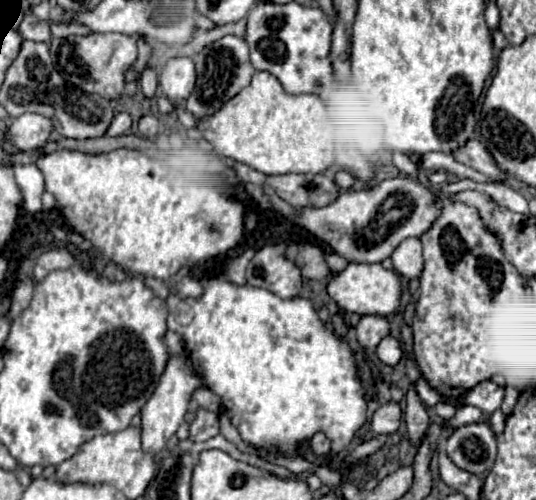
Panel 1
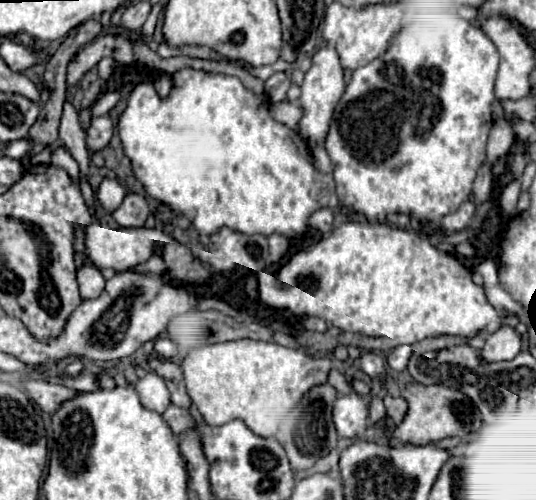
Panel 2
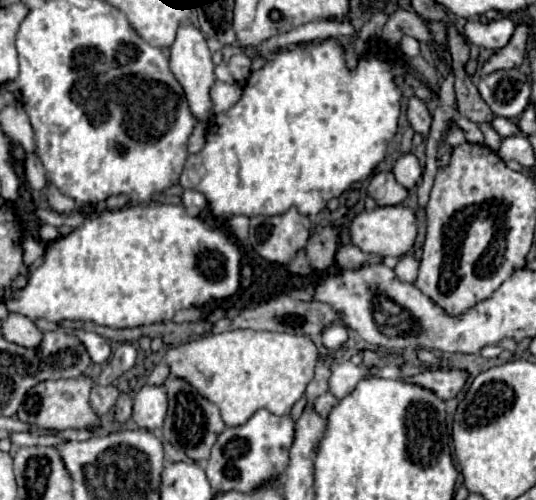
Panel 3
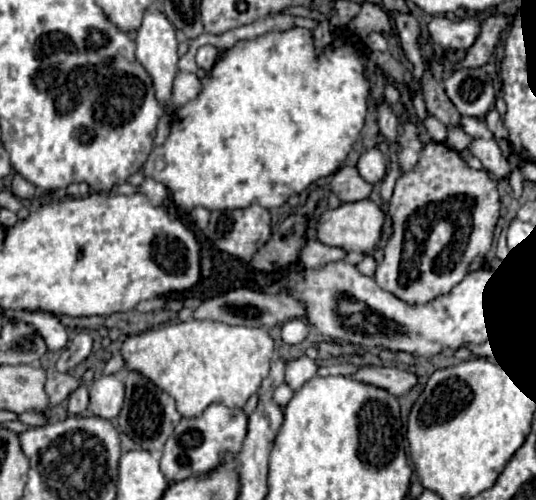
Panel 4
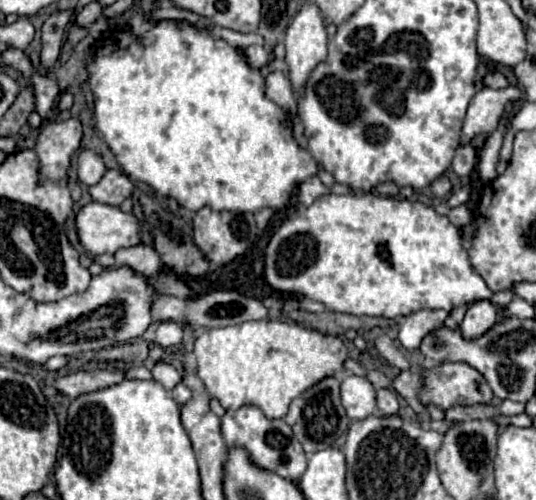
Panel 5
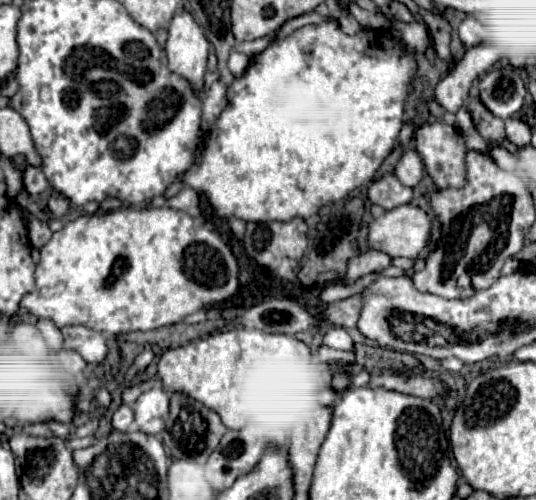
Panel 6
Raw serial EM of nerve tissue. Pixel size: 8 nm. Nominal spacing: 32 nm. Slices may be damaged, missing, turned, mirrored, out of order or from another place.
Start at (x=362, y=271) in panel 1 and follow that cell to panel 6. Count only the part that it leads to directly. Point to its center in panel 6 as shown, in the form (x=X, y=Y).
(x=402, y=233)

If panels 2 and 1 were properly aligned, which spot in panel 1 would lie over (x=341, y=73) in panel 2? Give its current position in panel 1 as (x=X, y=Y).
(x=140, y=426)

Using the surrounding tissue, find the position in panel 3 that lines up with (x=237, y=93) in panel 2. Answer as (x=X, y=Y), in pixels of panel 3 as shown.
(x=279, y=72)

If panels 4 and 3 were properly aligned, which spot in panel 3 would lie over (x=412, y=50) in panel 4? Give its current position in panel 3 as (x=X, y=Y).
(x=445, y=53)

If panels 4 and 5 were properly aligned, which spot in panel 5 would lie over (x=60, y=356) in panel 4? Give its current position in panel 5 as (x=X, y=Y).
(x=405, y=355)

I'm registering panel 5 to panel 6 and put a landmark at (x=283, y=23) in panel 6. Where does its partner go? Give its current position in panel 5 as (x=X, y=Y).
(x=209, y=16)

